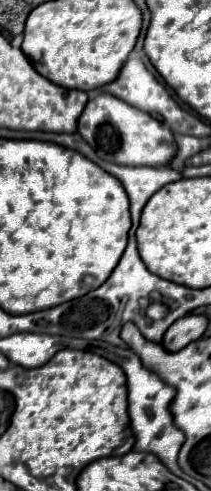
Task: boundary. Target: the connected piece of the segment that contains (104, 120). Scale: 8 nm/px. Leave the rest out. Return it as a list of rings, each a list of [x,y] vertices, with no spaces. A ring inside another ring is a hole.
[[[97,93],[87,103],[83,115],[79,117],[79,133],[95,149],[95,153],[109,163],[129,167],[167,167],[177,157],[175,135],[163,121],[109,93]]]

